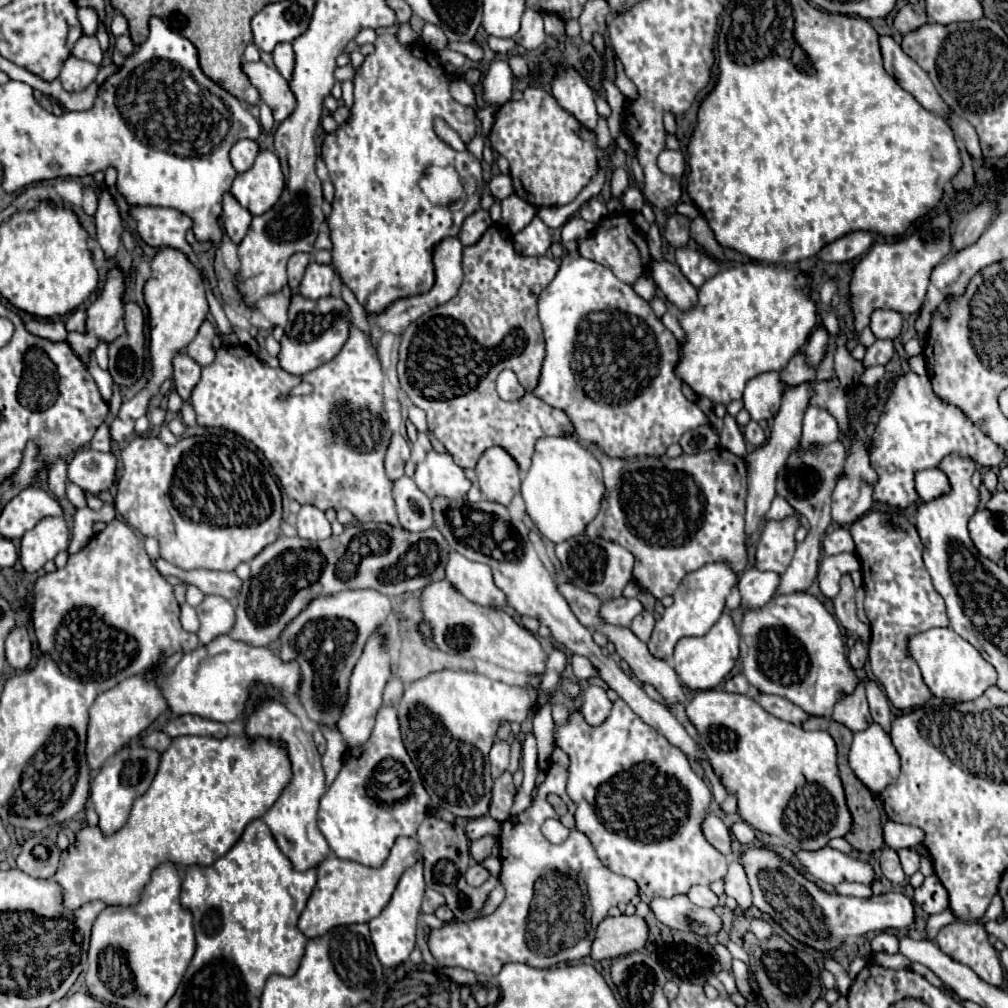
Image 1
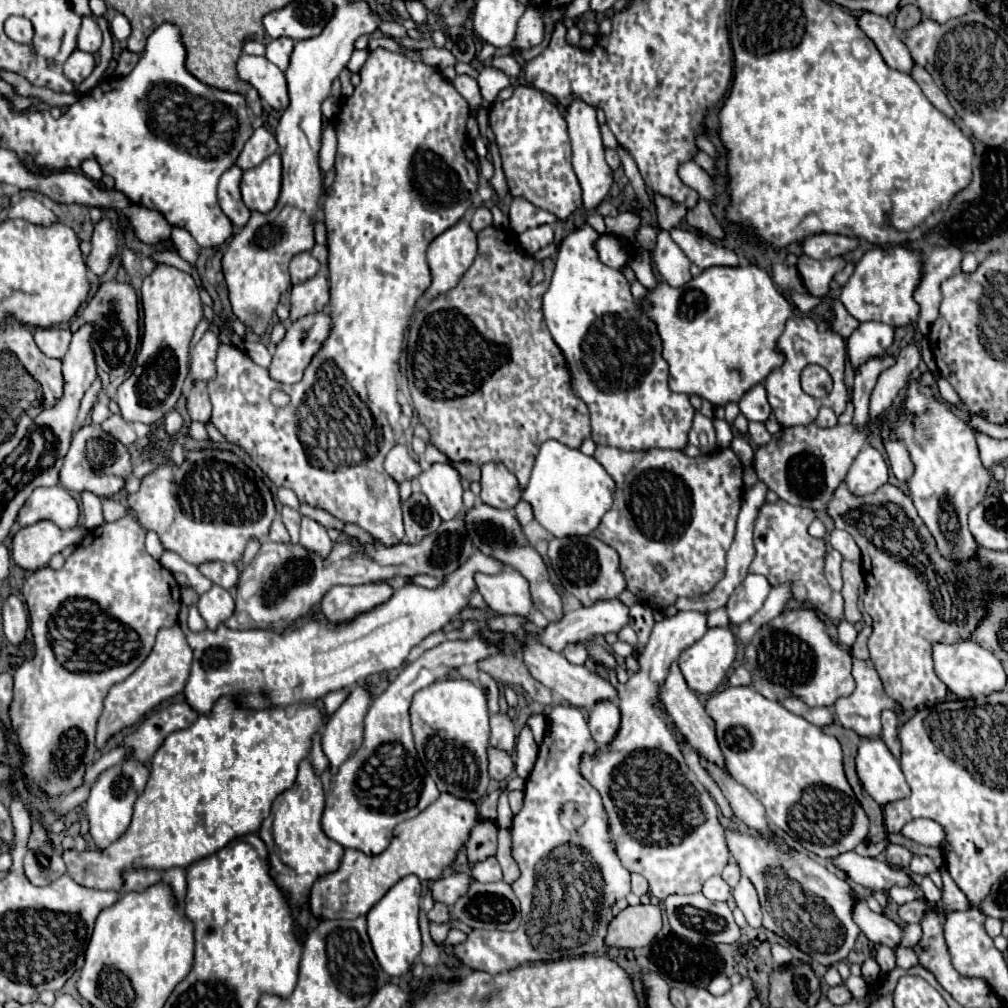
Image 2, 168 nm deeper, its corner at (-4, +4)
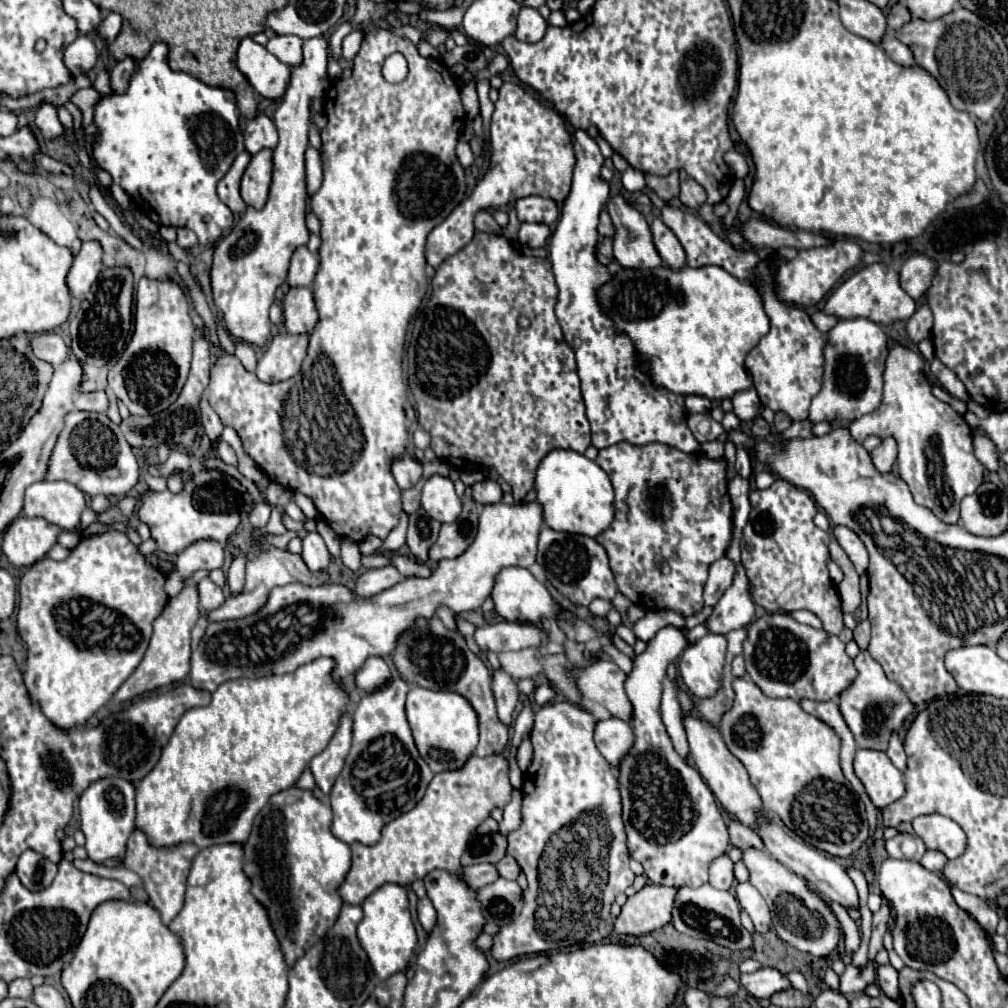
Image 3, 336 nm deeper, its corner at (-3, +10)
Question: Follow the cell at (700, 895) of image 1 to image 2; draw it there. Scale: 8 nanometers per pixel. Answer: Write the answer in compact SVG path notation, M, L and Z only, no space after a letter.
M712 876L710 880L704 882L702 894L712 900L712 902L720 902L720 900L728 900L730 898L730 886L722 880L722 876Z

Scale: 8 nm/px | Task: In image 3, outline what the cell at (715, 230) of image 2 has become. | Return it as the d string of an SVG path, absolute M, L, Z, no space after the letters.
M679 170L679 176L681 176L681 194L679 194L681 204L687 206L689 210L699 210L707 200L703 186L695 178L691 178L685 170Z

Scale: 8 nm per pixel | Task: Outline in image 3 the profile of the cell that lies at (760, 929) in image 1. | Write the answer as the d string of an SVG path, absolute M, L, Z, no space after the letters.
M790 972L786 974L791 982L791 986L807 995L810 994L807 981L802 973L800 972Z

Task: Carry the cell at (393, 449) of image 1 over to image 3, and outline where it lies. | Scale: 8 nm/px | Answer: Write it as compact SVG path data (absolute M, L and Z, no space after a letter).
M401 454L399 458L395 458L391 470L393 470L393 476L395 476L401 490L411 488L423 474L421 472L421 462L417 458L409 456L409 454Z

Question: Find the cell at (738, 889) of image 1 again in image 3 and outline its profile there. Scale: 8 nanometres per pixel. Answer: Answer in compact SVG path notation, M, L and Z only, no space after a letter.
M743 882L735 888L735 892L737 892L737 900L739 900L741 908L751 916L755 930L765 934L771 924L771 914L769 914L769 908L767 908L763 896L759 894L759 890L751 882Z

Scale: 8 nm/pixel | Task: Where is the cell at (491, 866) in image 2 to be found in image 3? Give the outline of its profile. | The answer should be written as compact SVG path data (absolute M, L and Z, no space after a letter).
M503 856L497 864L495 864L499 876L507 878L507 880L515 880L517 874L519 874L519 864L511 858L511 856Z

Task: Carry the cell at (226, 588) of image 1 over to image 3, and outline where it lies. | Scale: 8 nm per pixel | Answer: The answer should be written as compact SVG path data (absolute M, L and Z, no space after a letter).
M199 540L191 544L191 548L185 548L183 552L177 554L177 568L173 574L167 576L167 594L173 598L179 594L187 582L187 578L195 570L217 570L223 568L225 554L219 544L213 540Z

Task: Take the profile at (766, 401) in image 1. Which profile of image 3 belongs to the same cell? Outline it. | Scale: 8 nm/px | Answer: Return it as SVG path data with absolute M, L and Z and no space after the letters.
M749 388L749 390L743 390L743 392L737 392L733 398L733 412L739 416L739 420L753 420L759 416L761 412L761 400L755 392L755 388Z

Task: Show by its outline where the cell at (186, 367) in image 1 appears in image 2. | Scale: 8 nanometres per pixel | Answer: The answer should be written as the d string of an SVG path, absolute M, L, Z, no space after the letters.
M192 382L190 390L188 390L188 400L186 400L186 408L192 416L192 420L208 424L210 422L210 412L212 412L212 404L206 392L206 384L204 382Z

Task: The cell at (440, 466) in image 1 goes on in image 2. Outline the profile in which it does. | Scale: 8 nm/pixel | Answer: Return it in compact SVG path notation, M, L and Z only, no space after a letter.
M432 464L418 476L422 494L442 520L452 520L462 510L460 474L450 464Z

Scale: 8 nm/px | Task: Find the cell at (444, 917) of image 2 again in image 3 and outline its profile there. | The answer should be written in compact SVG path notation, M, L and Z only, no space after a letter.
M429 898L419 900L417 916L419 916L419 922L423 924L423 928L425 928L427 932L431 932L433 926L435 926L435 922L437 922L437 912L435 912L435 908L433 908L433 904L431 904Z

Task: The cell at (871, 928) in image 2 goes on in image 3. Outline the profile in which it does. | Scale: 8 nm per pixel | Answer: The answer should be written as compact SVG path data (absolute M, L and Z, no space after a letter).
M759 814L757 818L757 832L759 832L759 838L763 840L767 852L779 860L781 864L785 864L787 868L791 868L795 874L803 876L805 880L809 880L811 884L815 884L829 900L841 904L843 908L853 908L853 910L859 910L859 894L857 894L857 888L853 884L853 880L847 876L845 868L839 866L833 856L825 854L825 852L819 852L815 850L813 846L805 844L805 842L797 842L795 838L791 838L785 830L785 826L781 824L781 820L773 818L773 816L763 816Z

